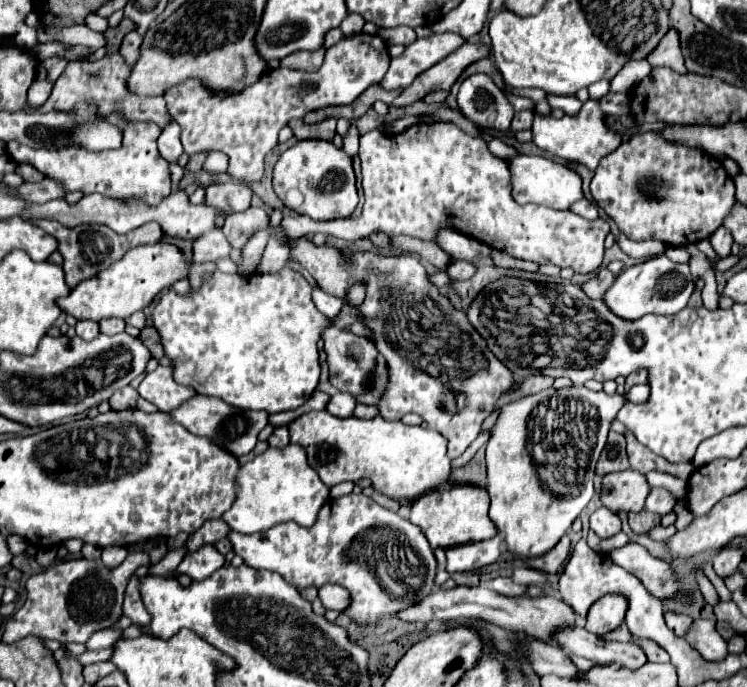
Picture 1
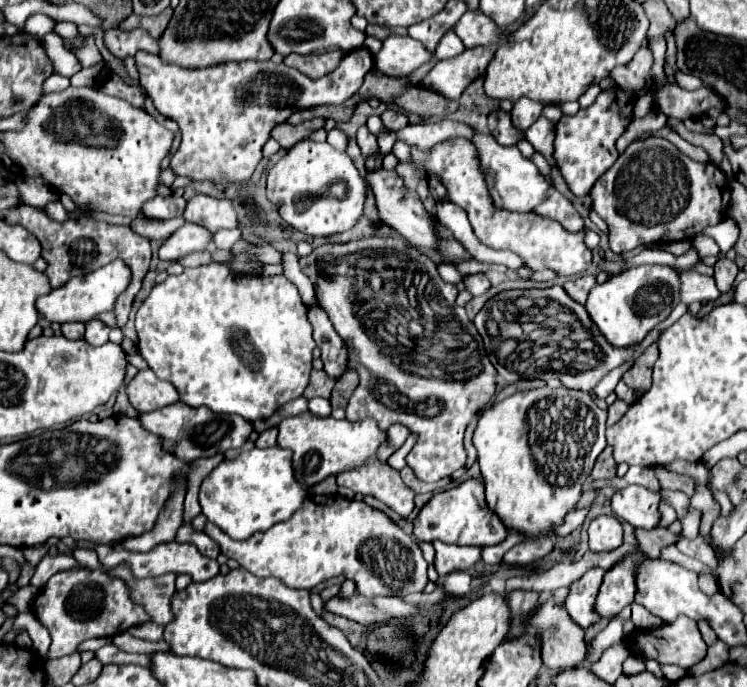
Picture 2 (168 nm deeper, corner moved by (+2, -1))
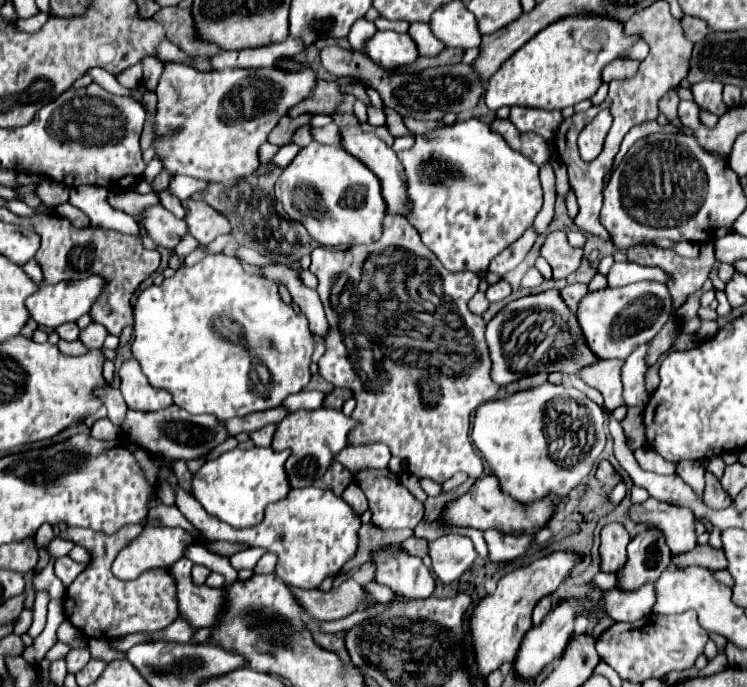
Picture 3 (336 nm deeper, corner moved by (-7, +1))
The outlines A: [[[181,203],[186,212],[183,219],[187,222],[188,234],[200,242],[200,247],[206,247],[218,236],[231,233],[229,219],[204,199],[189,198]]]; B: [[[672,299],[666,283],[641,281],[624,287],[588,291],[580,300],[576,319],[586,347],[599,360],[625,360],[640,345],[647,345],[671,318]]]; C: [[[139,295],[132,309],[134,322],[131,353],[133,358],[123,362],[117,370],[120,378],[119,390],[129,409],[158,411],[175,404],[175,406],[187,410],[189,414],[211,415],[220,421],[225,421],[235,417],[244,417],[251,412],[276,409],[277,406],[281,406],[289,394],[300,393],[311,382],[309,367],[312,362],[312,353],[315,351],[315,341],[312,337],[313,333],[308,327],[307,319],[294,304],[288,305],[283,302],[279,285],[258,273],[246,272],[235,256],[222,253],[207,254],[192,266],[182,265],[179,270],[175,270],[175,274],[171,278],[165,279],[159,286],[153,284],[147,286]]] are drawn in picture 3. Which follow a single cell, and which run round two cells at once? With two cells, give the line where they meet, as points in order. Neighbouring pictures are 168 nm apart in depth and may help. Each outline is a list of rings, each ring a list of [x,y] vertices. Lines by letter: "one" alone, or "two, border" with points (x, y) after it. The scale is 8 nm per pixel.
A: one
B: one
C: two, border (133, 358), (138, 362), (147, 381), (153, 387), (165, 389), (171, 396), (173, 403)

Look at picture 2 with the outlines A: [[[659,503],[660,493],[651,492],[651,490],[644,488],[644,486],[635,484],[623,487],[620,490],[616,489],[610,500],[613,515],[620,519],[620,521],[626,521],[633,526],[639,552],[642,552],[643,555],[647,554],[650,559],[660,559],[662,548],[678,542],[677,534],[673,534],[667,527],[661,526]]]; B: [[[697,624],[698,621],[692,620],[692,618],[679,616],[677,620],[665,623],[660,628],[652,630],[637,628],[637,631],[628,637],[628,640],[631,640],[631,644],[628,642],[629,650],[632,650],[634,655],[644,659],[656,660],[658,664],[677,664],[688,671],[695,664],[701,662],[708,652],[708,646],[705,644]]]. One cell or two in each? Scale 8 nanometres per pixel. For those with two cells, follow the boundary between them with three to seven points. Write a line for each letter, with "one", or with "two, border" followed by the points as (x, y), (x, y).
A: two, border (660, 526), (646, 529), (644, 527), (634, 528)
B: one

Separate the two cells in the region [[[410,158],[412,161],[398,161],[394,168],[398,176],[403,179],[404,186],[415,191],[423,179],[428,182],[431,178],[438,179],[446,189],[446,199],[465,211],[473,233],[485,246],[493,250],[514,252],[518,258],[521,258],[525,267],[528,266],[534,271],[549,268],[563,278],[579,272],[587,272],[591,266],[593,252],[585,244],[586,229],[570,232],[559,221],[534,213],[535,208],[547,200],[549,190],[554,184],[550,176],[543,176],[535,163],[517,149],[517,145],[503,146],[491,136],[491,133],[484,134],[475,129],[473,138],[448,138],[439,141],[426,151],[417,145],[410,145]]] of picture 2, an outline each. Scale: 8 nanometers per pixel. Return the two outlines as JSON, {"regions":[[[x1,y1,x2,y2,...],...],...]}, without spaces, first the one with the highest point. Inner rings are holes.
{"regions":[[[475,129,475,135,470,138,479,153,480,171,484,172,489,186,492,201,496,207,508,211,528,213,535,211,547,200,549,190,554,186,550,176,543,176,539,168,530,158,525,157,517,149,517,145,503,146,491,136,491,133,481,133]],[[452,137,439,141,432,148,423,151,417,145,410,145,412,161,398,161,395,172,403,179,404,186,414,190,425,179,436,178,446,189,446,199,465,211,473,233,481,243,498,251,514,252,523,265,532,270,555,270,567,278,579,272,587,272,592,264,593,252,585,244,586,229,570,232,561,223,539,216,534,211,519,213,496,207,492,201,484,172,480,171,479,153,470,139]]]}

